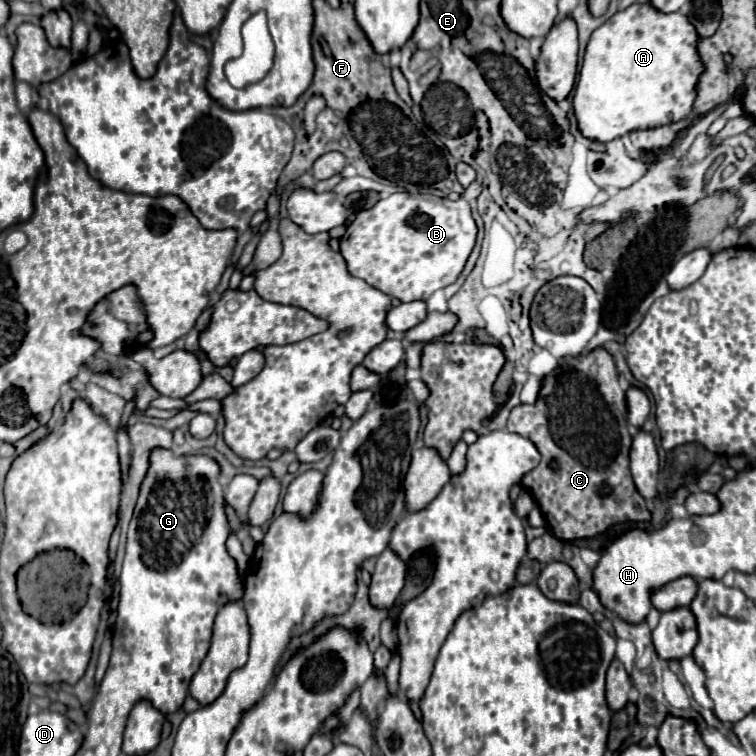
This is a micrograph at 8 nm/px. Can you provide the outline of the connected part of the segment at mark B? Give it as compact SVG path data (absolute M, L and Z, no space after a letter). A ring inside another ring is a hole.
M474 181L458 201L448 201L444 197L414 197L410 193L394 193L388 199L380 199L372 209L360 211L356 219L348 225L346 235L340 239L340 253L348 263L348 271L354 277L364 279L382 293L396 297L404 303L426 301L434 291L454 283L462 273L468 255L476 243L476 221L470 211L470 201L476 199L482 185Z

